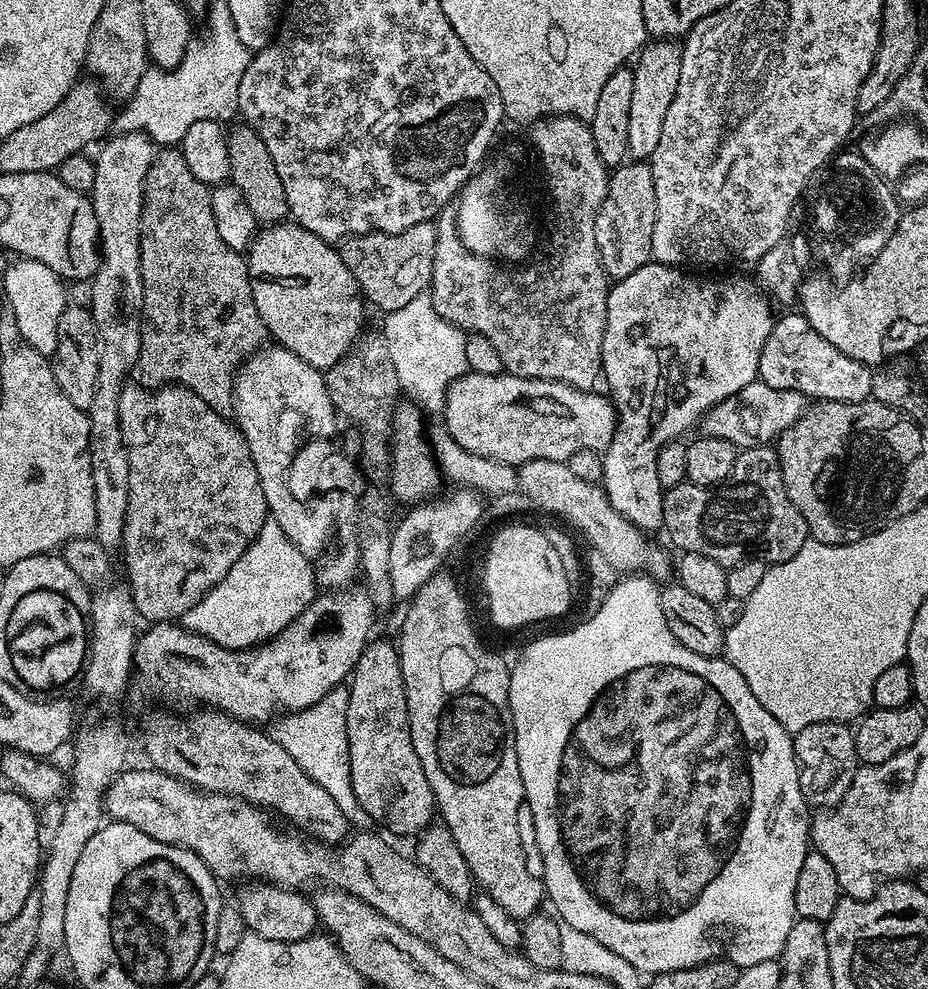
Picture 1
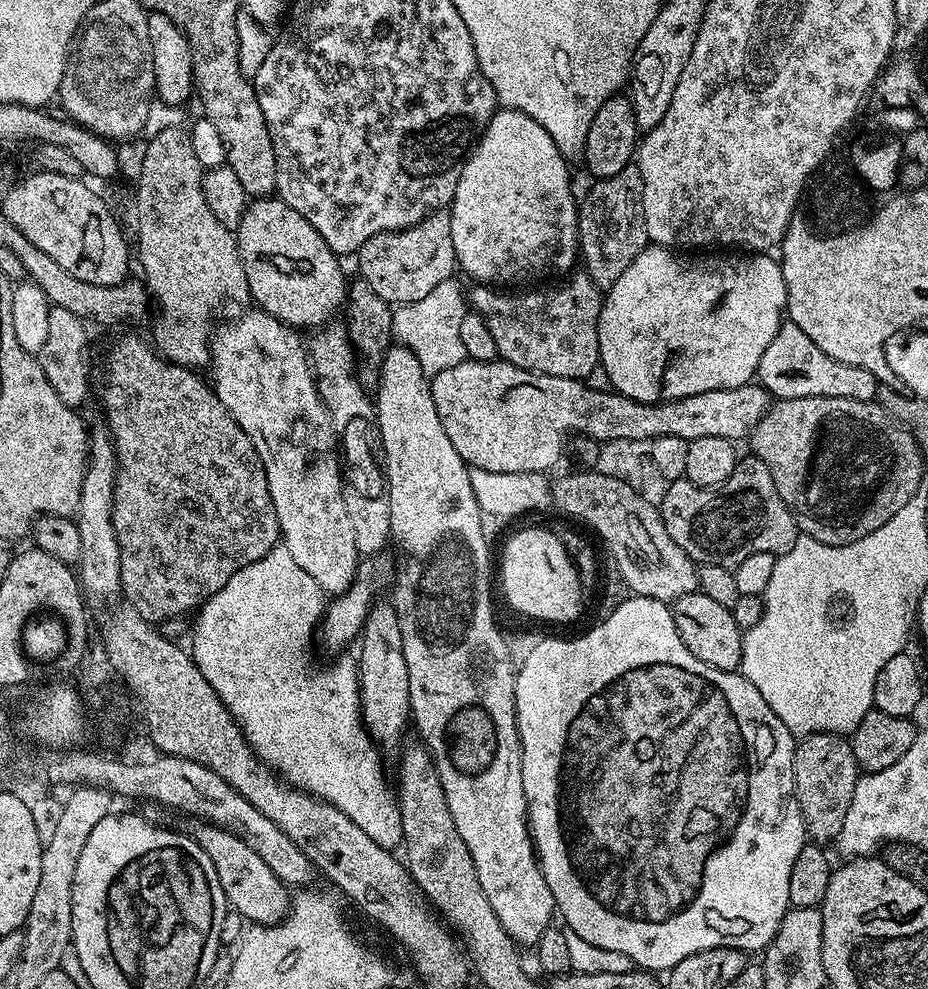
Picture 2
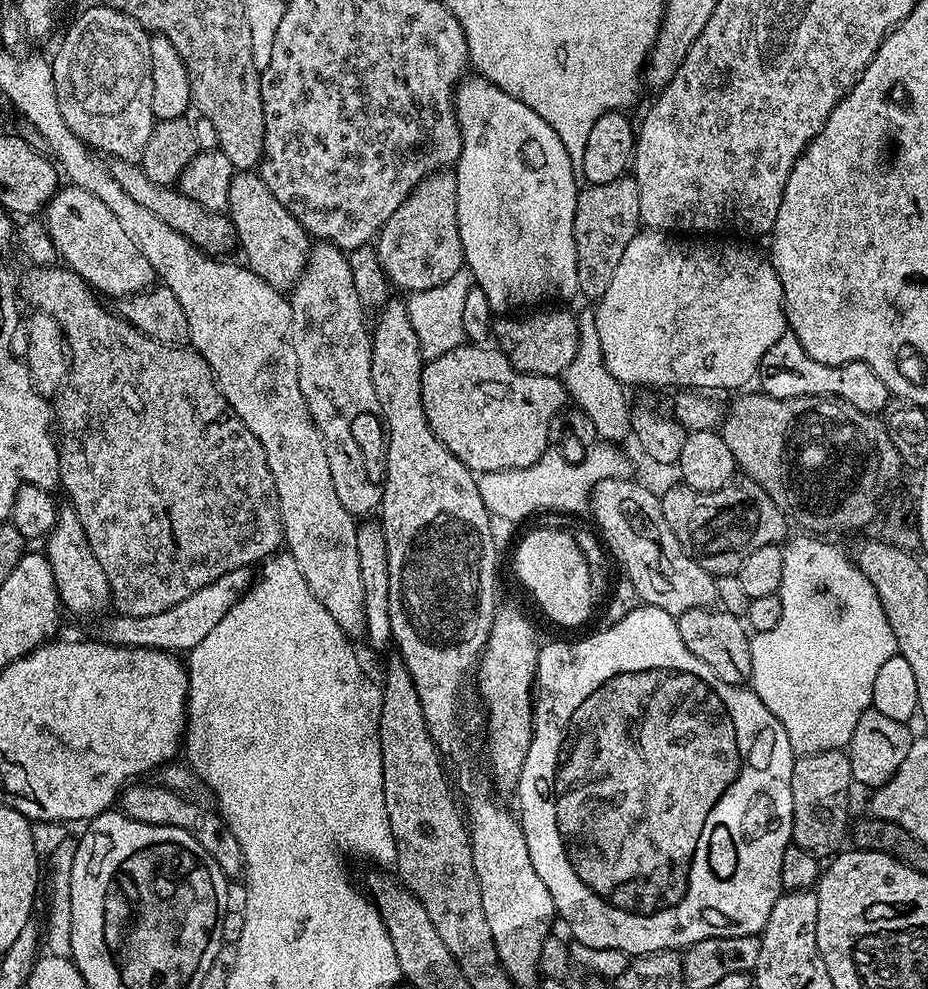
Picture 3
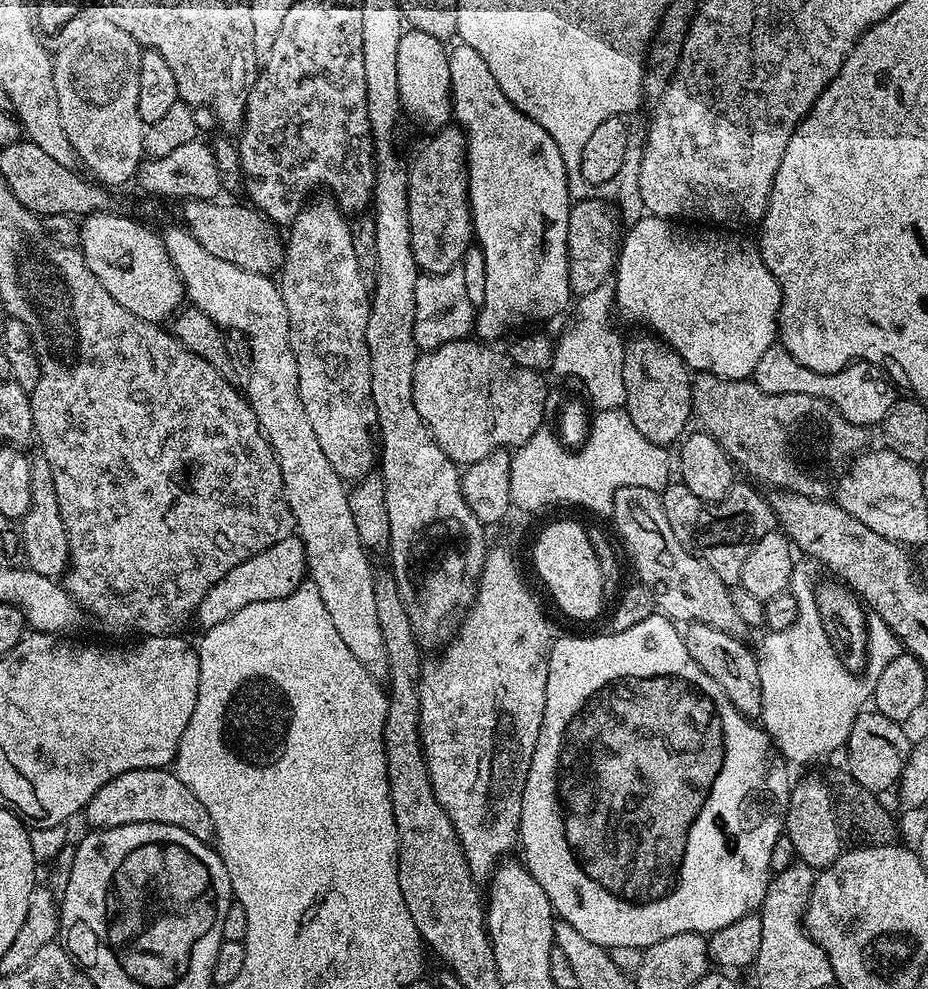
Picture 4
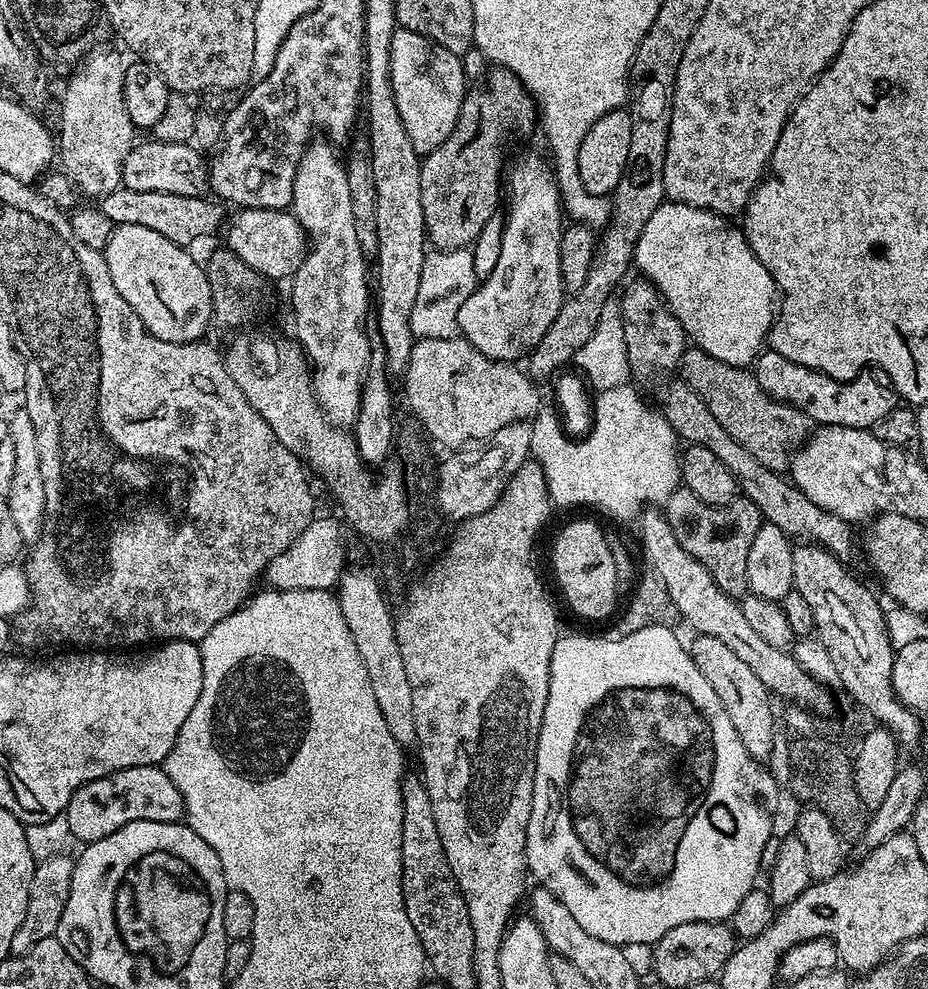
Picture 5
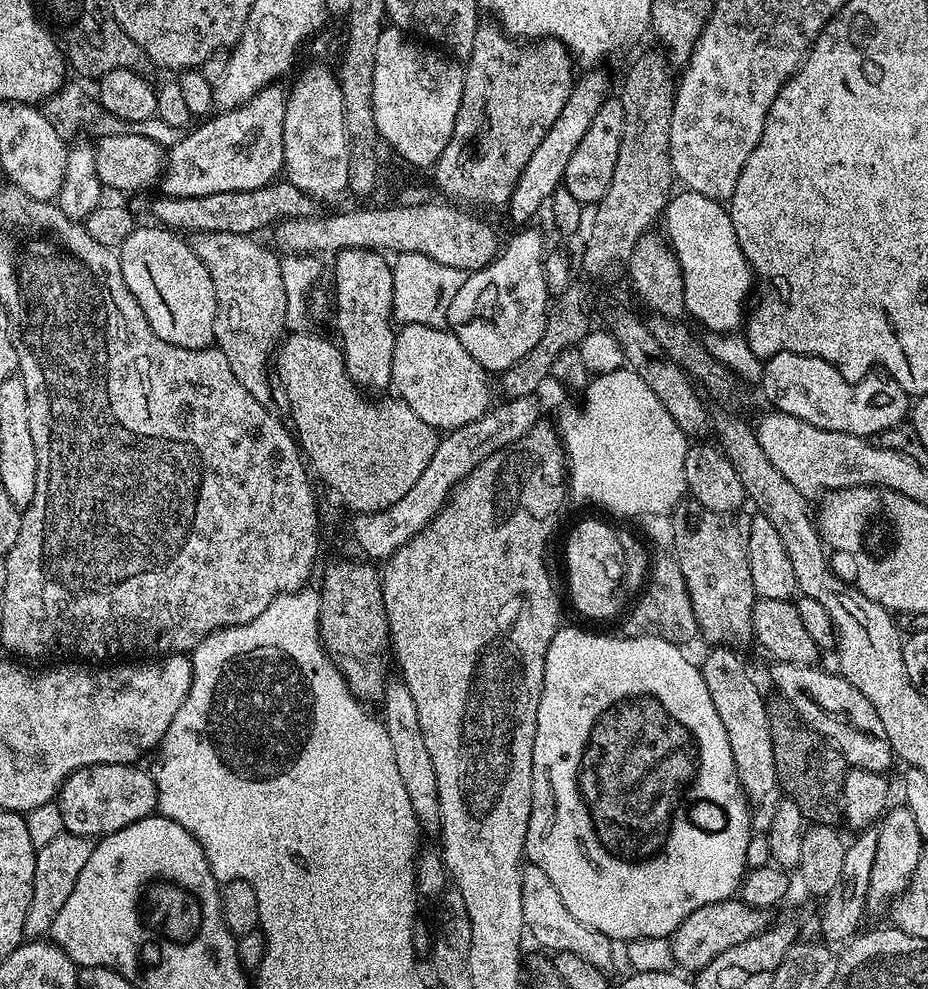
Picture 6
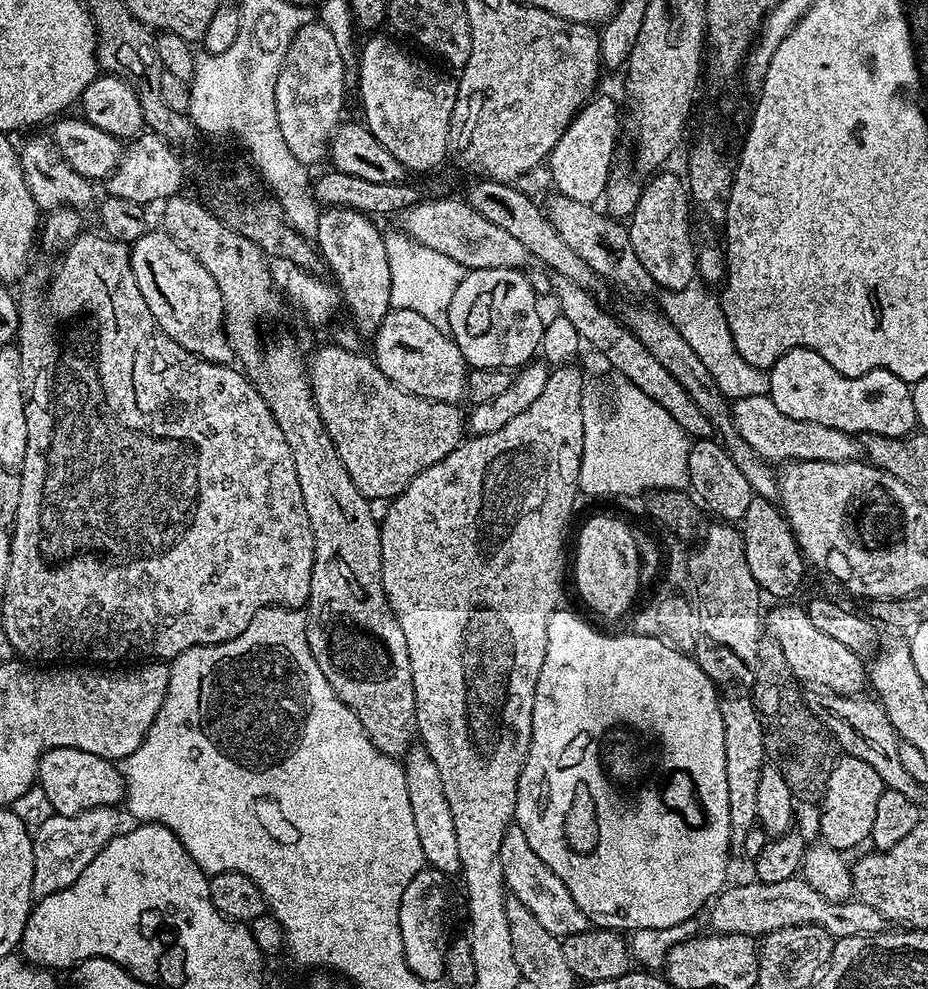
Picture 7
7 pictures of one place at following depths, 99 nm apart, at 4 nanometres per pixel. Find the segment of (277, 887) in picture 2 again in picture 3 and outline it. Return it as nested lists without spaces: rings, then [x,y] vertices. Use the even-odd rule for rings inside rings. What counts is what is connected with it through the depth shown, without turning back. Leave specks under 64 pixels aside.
[[[132,782],[123,789],[119,797],[118,804],[124,815],[138,822],[147,824],[161,824],[162,826],[174,826],[186,830],[218,862],[218,866],[223,870],[225,876],[229,878],[239,877],[244,867],[244,855],[242,846],[238,846],[238,838],[228,829],[228,823],[223,816],[215,811],[203,812],[199,803],[193,802],[187,796],[182,796],[178,792],[171,792],[159,782],[153,784],[140,784],[144,782]]]

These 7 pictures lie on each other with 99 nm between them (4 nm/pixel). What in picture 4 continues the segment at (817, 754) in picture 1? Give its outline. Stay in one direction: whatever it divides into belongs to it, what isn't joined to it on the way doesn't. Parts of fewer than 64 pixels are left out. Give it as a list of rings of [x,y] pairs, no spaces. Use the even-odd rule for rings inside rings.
[[[808,776],[791,785],[784,832],[790,842],[794,842],[794,850],[801,864],[808,864],[814,870],[823,870],[840,858],[842,837],[836,821],[836,806],[832,789],[825,781],[823,784],[818,777]]]

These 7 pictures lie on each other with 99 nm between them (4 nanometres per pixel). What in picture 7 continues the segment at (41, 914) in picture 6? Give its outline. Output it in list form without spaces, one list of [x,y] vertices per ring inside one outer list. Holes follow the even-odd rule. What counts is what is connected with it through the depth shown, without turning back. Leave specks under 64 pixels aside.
[[[103,806],[101,808],[91,808],[85,812],[79,812],[77,816],[57,816],[53,815],[42,822],[40,828],[35,829],[32,849],[34,850],[34,874],[32,875],[32,894],[33,897],[43,898],[61,892],[63,888],[73,884],[76,879],[94,862],[98,853],[112,841],[112,837],[117,835],[120,820],[116,817],[117,809],[112,806]]]

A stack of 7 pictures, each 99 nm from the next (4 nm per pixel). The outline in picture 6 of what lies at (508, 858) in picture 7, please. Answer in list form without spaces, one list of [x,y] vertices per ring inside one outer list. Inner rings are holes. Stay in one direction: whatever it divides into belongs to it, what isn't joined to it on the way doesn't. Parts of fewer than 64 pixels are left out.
[[[528,862],[521,867],[520,889],[522,890],[524,927],[529,937],[532,935],[542,947],[549,948],[549,953],[578,954],[578,958],[590,962],[590,966],[608,970],[612,964],[614,942],[606,934],[578,922],[578,918],[574,918],[574,914],[566,910],[566,905],[562,902],[562,897],[558,895],[558,890],[554,890],[550,878],[546,878],[546,874],[542,874],[538,866]]]

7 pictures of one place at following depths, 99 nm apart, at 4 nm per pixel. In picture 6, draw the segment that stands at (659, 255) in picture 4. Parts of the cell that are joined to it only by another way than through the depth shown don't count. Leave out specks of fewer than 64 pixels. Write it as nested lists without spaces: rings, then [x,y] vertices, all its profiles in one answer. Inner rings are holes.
[[[680,190],[680,193],[673,195],[667,202],[667,207],[662,213],[662,221],[664,220],[663,235],[666,237],[672,253],[676,255],[676,261],[680,264],[680,269],[684,272],[684,311],[690,317],[693,316],[696,320],[701,320],[708,327],[707,331],[712,334],[732,334],[743,325],[746,319],[746,307],[744,303],[748,300],[748,291],[754,285],[754,273],[752,267],[748,265],[748,259],[742,254],[742,246],[738,246],[738,238],[734,234],[734,222],[730,218],[727,207],[721,201],[711,200],[706,198],[706,194],[698,194],[687,190]]]

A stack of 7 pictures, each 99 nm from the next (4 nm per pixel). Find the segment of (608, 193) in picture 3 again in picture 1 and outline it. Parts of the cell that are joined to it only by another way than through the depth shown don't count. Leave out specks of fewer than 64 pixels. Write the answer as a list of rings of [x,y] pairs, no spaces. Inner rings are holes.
[[[631,161],[619,165],[609,175],[606,198],[594,222],[594,238],[597,239],[603,270],[611,281],[629,277],[651,261],[656,213],[651,165],[647,161]]]

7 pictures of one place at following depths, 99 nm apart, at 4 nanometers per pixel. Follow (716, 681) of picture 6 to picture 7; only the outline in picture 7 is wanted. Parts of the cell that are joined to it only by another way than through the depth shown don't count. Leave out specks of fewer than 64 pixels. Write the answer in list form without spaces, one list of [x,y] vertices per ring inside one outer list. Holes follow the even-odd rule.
[[[751,695],[724,696],[720,701],[724,741],[726,742],[726,787],[730,794],[730,842],[729,849],[740,854],[744,851],[746,834],[757,827],[756,815],[758,802],[755,799],[758,790],[758,778],[766,766],[762,726],[752,704]]]

